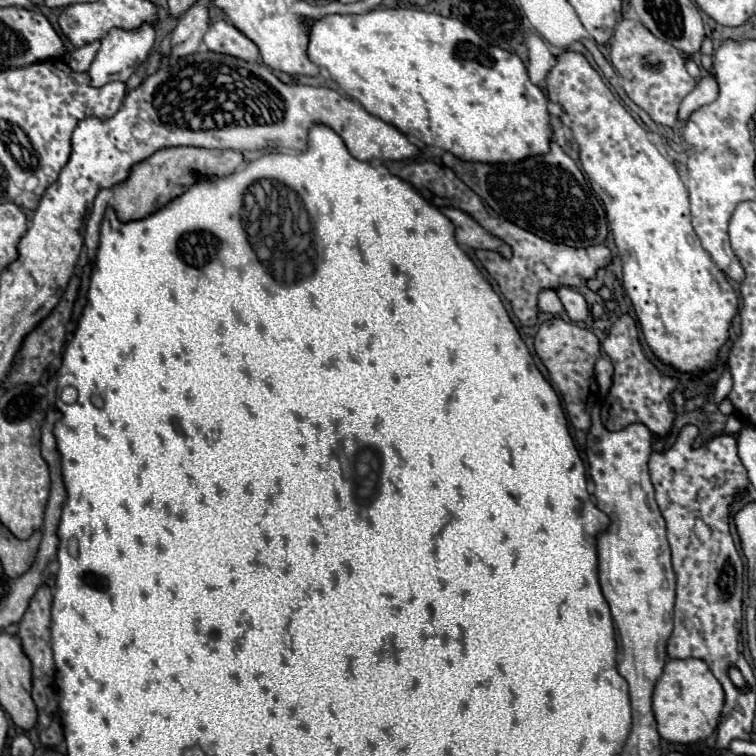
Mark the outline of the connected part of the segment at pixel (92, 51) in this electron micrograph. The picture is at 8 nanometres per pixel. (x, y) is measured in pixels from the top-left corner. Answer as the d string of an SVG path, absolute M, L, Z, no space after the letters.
M94 41L94 43L88 43L88 45L84 45L84 47L78 47L74 53L70 53L68 65L70 65L74 71L88 71L88 67L90 67L90 63L94 61L98 49L100 49L100 41Z

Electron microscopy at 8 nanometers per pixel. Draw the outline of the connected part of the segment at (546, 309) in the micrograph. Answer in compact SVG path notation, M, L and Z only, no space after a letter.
M544 289L540 295L538 295L538 311L540 313L562 313L564 307L560 303L560 299L556 297L556 293L552 289Z

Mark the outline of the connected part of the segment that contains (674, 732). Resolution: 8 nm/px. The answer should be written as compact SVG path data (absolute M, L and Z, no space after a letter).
M668 659L660 675L654 695L652 711L658 723L658 733L670 743L698 743L712 735L724 705L724 689L712 675L704 659Z

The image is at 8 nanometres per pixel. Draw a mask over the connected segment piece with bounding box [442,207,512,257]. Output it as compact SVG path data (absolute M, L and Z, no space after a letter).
M442 207L442 213L456 227L456 241L460 245L468 245L472 249L478 249L478 247L480 249L492 249L504 257L512 255L508 245L504 245L498 237L492 237L488 231L480 229L480 225L476 225L476 221L472 221L472 217L468 217L468 213L454 209L454 207Z

